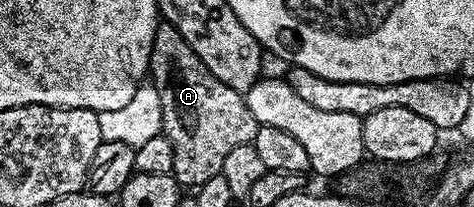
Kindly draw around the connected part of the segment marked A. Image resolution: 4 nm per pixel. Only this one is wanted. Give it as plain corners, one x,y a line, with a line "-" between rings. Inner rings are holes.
160,21
151,45
149,82
157,88
163,113
163,137
173,144
171,173
180,187
198,188
223,172
225,156
233,148
250,146
260,124
249,112
247,99
240,91
229,88
205,68
201,56
189,48
185,36
173,24

